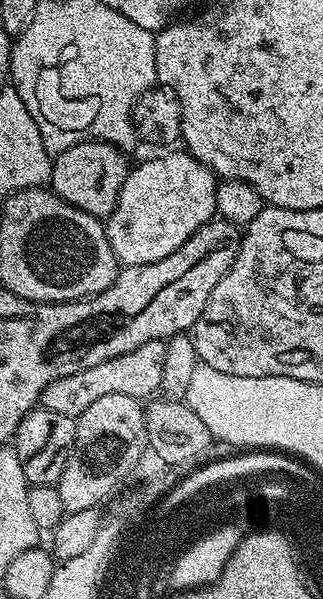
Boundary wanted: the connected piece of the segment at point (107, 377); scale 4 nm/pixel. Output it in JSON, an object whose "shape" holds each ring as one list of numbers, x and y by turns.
{"shape":[[165,341,142,342,138,350,118,354,118,358,110,358,110,362,98,362,98,366,90,366,90,370,78,370,78,374,70,374,50,382,47,390,40,395,39,407,54,410,54,414,66,414,75,418,84,413,86,406,98,402,98,398,102,398,105,394,126,394,130,398,143,401,144,396,152,398,160,392,164,367,166,367]]}

